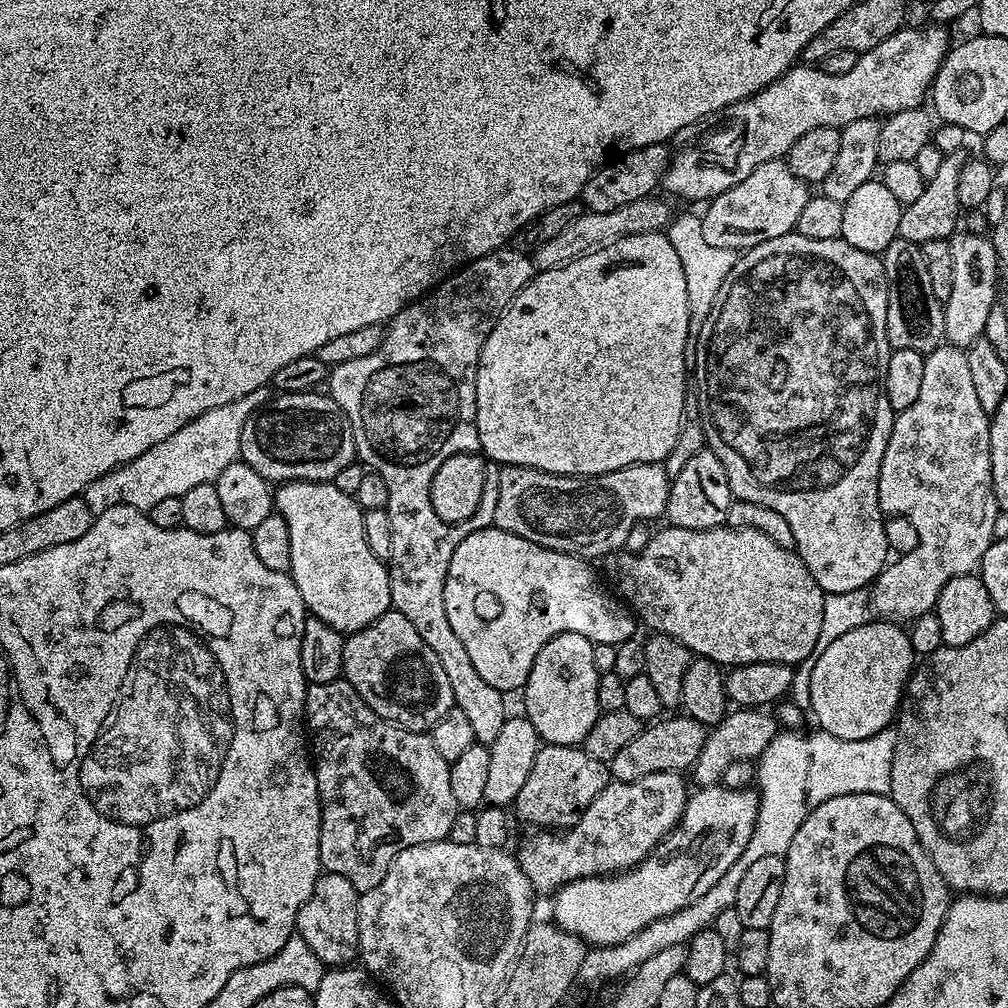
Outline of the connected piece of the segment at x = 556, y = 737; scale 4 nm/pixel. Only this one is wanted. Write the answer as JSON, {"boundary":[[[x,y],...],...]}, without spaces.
{"boundary":[[[558,634],[538,650],[538,658],[530,666],[530,678],[522,689],[522,712],[534,730],[538,730],[544,744],[579,745],[600,717],[598,678],[601,673],[594,666],[592,646],[592,641],[582,638],[582,634]]]}

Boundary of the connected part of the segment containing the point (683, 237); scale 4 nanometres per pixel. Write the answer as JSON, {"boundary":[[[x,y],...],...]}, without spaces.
{"boundary":[[[692,212],[686,213],[685,216],[677,215],[668,225],[666,235],[670,238],[670,246],[674,246],[678,259],[682,262],[682,274],[686,274],[686,302],[690,326],[686,334],[684,363],[692,366],[696,363],[698,338],[702,326],[708,323],[717,307],[718,290],[722,290],[722,282],[730,279],[738,259],[738,252],[734,248],[710,246],[710,242],[706,242],[706,234],[702,234],[702,219],[697,213],[696,216]]]}

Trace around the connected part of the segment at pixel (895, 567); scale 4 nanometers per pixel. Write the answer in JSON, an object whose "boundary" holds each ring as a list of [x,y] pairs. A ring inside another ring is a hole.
{"boundary":[[[944,342],[941,343],[940,347],[925,355],[922,386],[918,386],[918,398],[914,402],[914,406],[895,413],[892,422],[890,442],[886,442],[886,454],[882,458],[882,466],[878,474],[878,502],[881,512],[889,517],[905,516],[910,522],[914,522],[914,530],[918,530],[918,546],[913,552],[903,553],[897,559],[900,560],[897,564],[895,562],[889,563],[884,571],[876,577],[870,588],[870,608],[877,617],[887,618],[892,622],[911,622],[916,617],[935,609],[938,594],[942,590],[942,586],[946,586],[946,582],[950,582],[950,578],[967,576],[979,569],[980,560],[986,554],[988,547],[992,545],[996,535],[995,520],[998,509],[994,486],[992,485],[992,463],[990,462],[990,413],[982,410],[982,402],[978,402],[978,394],[975,392],[974,382],[970,378],[970,362],[965,349]]]}

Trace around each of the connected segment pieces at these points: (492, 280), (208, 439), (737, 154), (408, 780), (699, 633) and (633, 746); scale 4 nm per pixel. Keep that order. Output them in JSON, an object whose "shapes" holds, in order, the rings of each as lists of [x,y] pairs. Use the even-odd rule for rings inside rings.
{"shapes":[[[[505,246],[503,248],[495,248],[490,254],[486,254],[477,260],[469,260],[467,264],[456,269],[455,272],[444,277],[435,288],[431,289],[427,294],[420,297],[419,300],[413,300],[412,303],[406,305],[404,309],[391,320],[387,321],[384,340],[378,346],[378,350],[374,350],[372,354],[366,354],[364,358],[354,358],[354,362],[342,362],[335,365],[329,371],[326,381],[327,395],[331,396],[334,402],[338,402],[338,406],[346,414],[346,418],[352,427],[354,434],[354,442],[356,443],[356,455],[371,471],[377,472],[383,481],[386,482],[386,490],[390,490],[390,498],[388,499],[388,513],[390,514],[390,526],[394,534],[394,554],[388,564],[388,577],[390,578],[390,594],[392,595],[392,608],[398,614],[402,614],[402,618],[406,618],[406,622],[410,622],[410,626],[414,626],[414,630],[418,630],[418,634],[422,638],[422,642],[426,642],[426,646],[430,646],[430,650],[434,650],[434,654],[438,654],[438,662],[442,662],[442,670],[446,670],[446,679],[450,681],[450,690],[456,699],[455,707],[462,709],[472,729],[474,730],[474,738],[478,744],[491,745],[494,738],[498,738],[498,733],[502,731],[502,726],[508,721],[510,709],[504,705],[506,700],[505,693],[500,692],[494,686],[490,686],[490,682],[486,682],[486,678],[482,678],[482,674],[478,674],[478,670],[474,670],[474,662],[470,662],[470,654],[466,654],[466,646],[462,646],[458,634],[454,634],[454,630],[450,626],[450,618],[446,618],[446,574],[450,566],[450,558],[454,558],[454,550],[458,550],[458,542],[462,542],[462,538],[466,538],[470,534],[474,534],[478,530],[489,527],[494,518],[494,506],[498,502],[498,482],[500,474],[495,463],[488,464],[488,488],[484,494],[484,500],[480,504],[478,514],[462,524],[460,528],[448,528],[428,506],[428,498],[426,498],[426,482],[430,482],[430,476],[434,470],[444,470],[448,464],[466,464],[464,472],[476,472],[476,466],[468,466],[472,460],[458,460],[458,458],[476,458],[480,448],[480,435],[476,429],[476,371],[480,365],[480,355],[482,354],[482,346],[486,342],[486,338],[490,334],[490,330],[494,330],[494,326],[498,322],[498,318],[507,308],[508,303],[519,294],[521,288],[525,288],[532,280],[534,275],[534,260],[528,252],[519,252],[514,247]]],[[[267,387],[246,394],[246,398],[238,398],[234,402],[226,402],[226,406],[218,406],[214,410],[206,410],[206,414],[198,414],[182,430],[174,430],[166,442],[158,442],[158,446],[150,446],[146,454],[138,454],[130,462],[110,469],[102,478],[90,482],[90,486],[82,494],[86,506],[94,514],[110,510],[110,506],[125,504],[141,510],[153,508],[157,502],[166,498],[174,498],[186,494],[186,490],[194,486],[211,484],[226,470],[226,466],[240,460],[242,446],[242,426],[246,426],[246,418],[254,414],[268,403],[270,392]]],[[[928,22],[925,25],[925,28],[905,26],[890,38],[886,38],[886,42],[878,42],[878,46],[874,46],[874,50],[859,53],[857,62],[844,74],[824,73],[819,66],[804,66],[808,68],[793,66],[787,72],[783,72],[774,82],[770,82],[765,88],[758,90],[752,96],[747,96],[746,99],[739,100],[733,104],[727,104],[721,112],[714,112],[712,115],[702,118],[690,126],[682,126],[682,130],[678,130],[678,134],[672,137],[670,141],[670,159],[668,161],[668,169],[662,181],[663,191],[668,191],[669,194],[667,193],[667,195],[669,197],[681,196],[684,200],[701,200],[701,202],[707,202],[714,199],[718,194],[730,190],[730,186],[738,186],[738,182],[742,182],[742,178],[746,178],[746,174],[754,174],[754,170],[758,170],[758,166],[762,166],[762,162],[770,162],[771,160],[787,157],[790,146],[794,146],[794,142],[798,142],[798,138],[802,138],[802,134],[806,134],[806,130],[818,130],[818,126],[830,126],[831,128],[842,129],[850,122],[858,122],[862,118],[887,118],[894,112],[901,112],[907,108],[921,107],[929,95],[932,82],[935,80],[938,70],[942,66],[944,57],[950,51],[947,32],[949,29],[935,22]]],[[[346,679],[308,684],[304,699],[306,728],[311,741],[318,794],[320,795],[320,866],[324,872],[342,874],[363,894],[374,890],[386,870],[410,846],[448,839],[457,814],[450,791],[450,761],[434,750],[431,735],[412,732],[382,718]]],[[[664,526],[661,532],[651,533],[640,553],[609,552],[602,564],[606,580],[608,575],[607,583],[617,588],[615,591],[627,601],[631,611],[643,623],[645,620],[653,633],[678,638],[697,657],[721,666],[754,662],[799,666],[811,657],[822,630],[826,593],[814,582],[810,570],[806,570],[806,562],[802,562],[795,550],[778,546],[762,530],[727,526],[686,530]]],[[[679,715],[672,716],[669,720],[660,718],[651,726],[641,727],[638,738],[633,738],[627,746],[622,746],[622,750],[618,750],[618,754],[614,754],[614,758],[610,761],[611,779],[634,782],[646,774],[655,772],[683,773],[685,770],[691,769],[698,754],[702,754],[702,746],[706,742],[709,729],[692,716]]]]}

